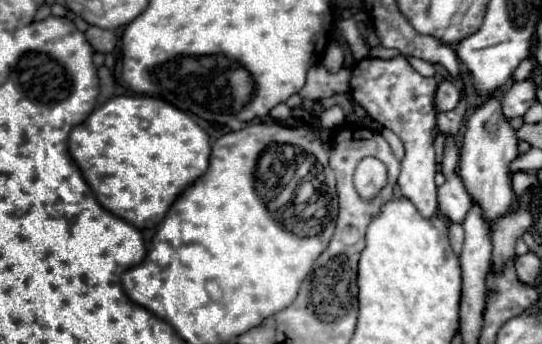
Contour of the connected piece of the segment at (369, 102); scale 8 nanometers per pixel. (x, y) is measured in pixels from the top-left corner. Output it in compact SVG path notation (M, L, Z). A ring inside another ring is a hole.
M403 56L393 60L381 58L363 58L357 62L351 74L351 96L357 104L361 104L367 114L383 124L385 128L393 130L401 142L405 144L405 158L401 162L399 174L399 188L401 194L415 204L423 218L433 218L437 214L437 162L435 162L435 90L437 80L425 78L415 72Z

